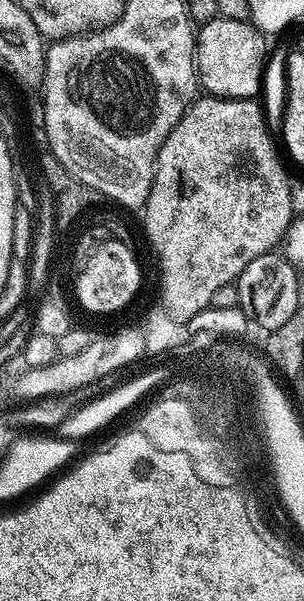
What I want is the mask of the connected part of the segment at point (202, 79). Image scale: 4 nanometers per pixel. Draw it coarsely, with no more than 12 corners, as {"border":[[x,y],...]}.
{"border":[[217,18],[196,32],[207,95],[259,97],[265,33]]}

